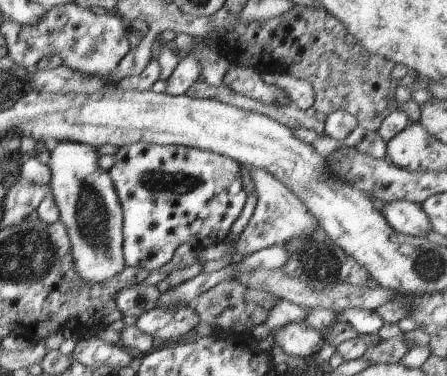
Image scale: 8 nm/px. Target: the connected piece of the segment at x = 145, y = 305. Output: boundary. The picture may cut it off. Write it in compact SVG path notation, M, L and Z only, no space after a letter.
M132 284L118 290L115 306L123 317L140 317L156 306L160 290L153 285Z

